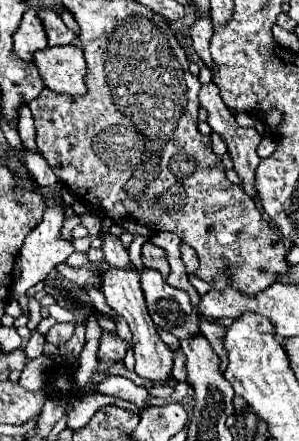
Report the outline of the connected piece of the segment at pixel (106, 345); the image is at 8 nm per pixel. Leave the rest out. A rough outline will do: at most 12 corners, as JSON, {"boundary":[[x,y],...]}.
{"boundary":[[104,332],[98,348],[98,372],[124,360],[128,344]]}

